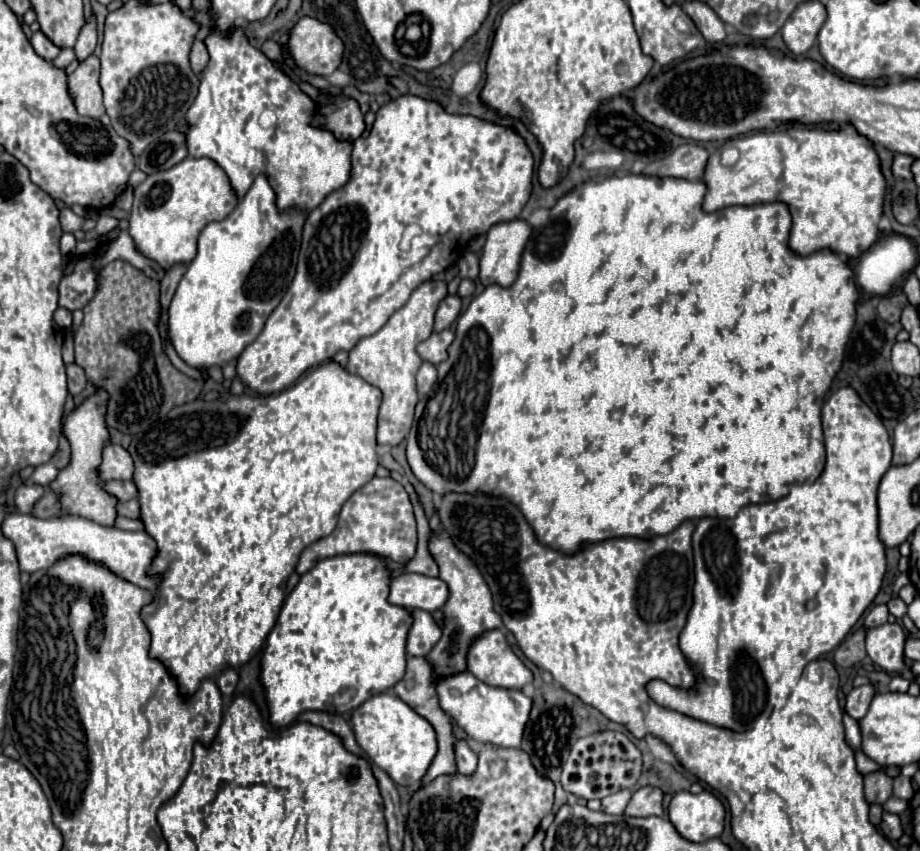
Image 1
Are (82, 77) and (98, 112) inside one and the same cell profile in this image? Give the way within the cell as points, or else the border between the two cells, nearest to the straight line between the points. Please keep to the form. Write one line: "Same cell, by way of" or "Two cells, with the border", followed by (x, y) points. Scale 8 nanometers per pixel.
Same cell, by way of (92, 93)

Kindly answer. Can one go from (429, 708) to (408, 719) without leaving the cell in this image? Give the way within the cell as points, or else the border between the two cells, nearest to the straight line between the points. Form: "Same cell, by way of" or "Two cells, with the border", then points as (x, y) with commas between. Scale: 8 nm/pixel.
Two cells, with the border (392, 690), (406, 704), (409, 704), (410, 708), (413, 708), (420, 716), (426, 718), (436, 731), (438, 751), (428, 770)

